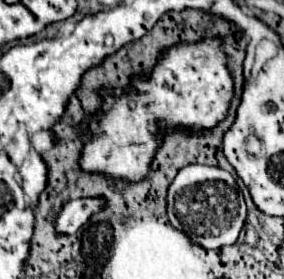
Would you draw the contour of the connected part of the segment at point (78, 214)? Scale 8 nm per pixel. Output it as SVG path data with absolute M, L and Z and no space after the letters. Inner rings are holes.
M75 199L69 201L61 213L57 215L55 221L55 231L57 235L73 235L95 211L99 211L103 207L101 199Z

